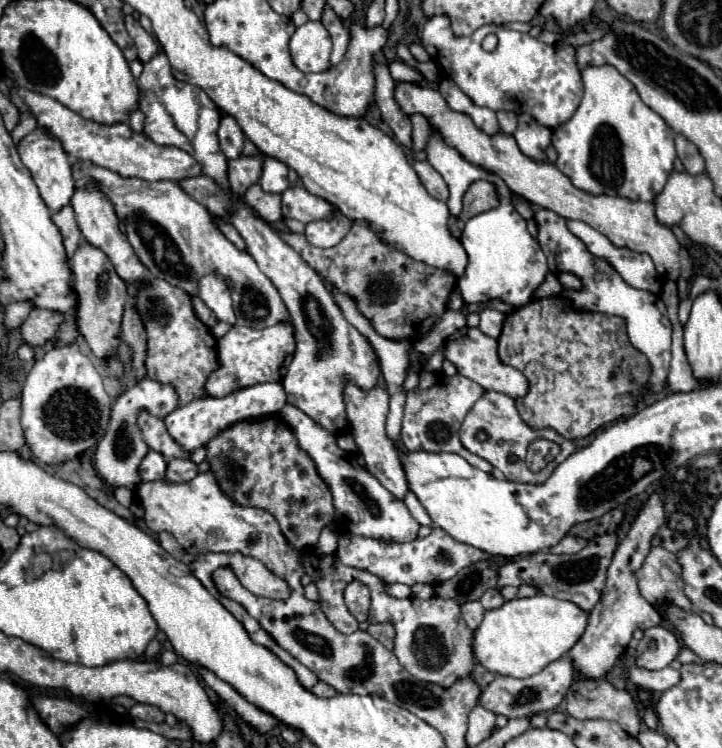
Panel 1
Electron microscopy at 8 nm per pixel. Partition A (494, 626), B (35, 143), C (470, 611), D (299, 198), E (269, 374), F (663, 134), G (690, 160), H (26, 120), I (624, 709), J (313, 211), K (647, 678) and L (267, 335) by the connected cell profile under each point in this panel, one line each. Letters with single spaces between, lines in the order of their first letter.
A
B
C
D J
E L
F
G
H
I
K

